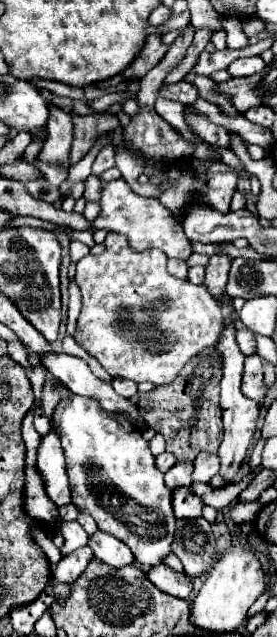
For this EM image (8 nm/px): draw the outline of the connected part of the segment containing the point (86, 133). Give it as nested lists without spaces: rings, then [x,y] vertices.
[[[117,103],[117,105],[111,105],[109,107],[109,115],[103,113],[103,115],[77,115],[77,113],[71,113],[71,119],[73,119],[73,147],[71,147],[71,165],[75,165],[95,143],[95,137],[105,133],[107,129],[111,127],[117,127],[115,119],[111,119],[115,113],[123,111],[123,107]]]

